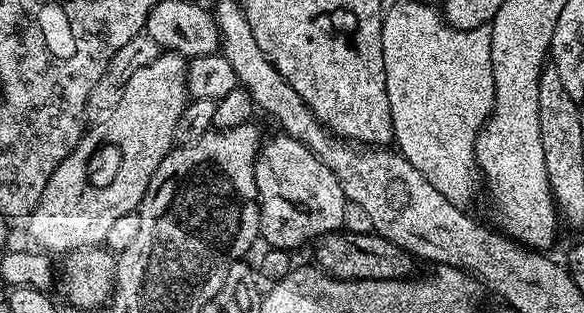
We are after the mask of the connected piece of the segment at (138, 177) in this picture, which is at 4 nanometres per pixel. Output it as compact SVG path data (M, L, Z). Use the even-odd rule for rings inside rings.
M161 52L155 60L151 60L151 64L143 64L134 70L131 80L127 80L123 88L117 109L121 112L141 110L141 123L122 113L108 118L103 125L94 125L90 134L89 131L82 133L76 148L62 160L55 172L51 172L41 199L27 215L26 222L29 223L25 230L34 242L30 243L42 251L60 256L90 246L101 246L115 220L140 207L151 184L151 176L155 176L159 164L163 164L170 150L174 149L175 128L186 101L187 60L182 54ZM108 133L113 134L112 141L120 147L121 163L115 180L106 186L98 186L91 184L89 162L93 154L110 141Z

